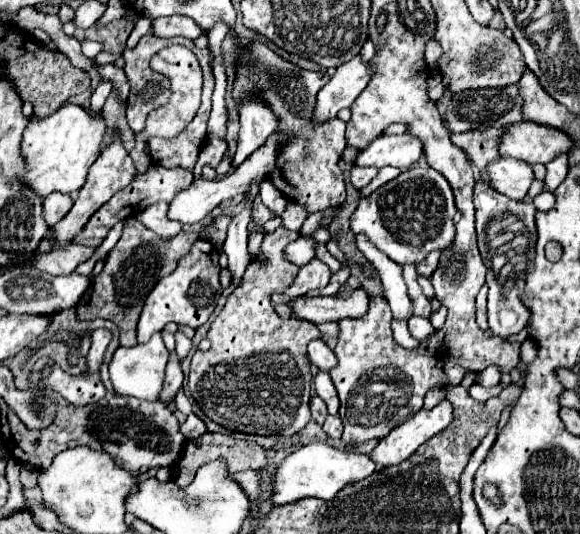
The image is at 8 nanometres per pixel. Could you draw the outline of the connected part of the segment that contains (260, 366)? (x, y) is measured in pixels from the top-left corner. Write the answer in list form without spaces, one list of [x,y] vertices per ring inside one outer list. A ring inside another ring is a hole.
[[[283,225],[273,233],[267,233],[261,243],[261,259],[253,259],[243,277],[241,287],[229,295],[225,307],[215,317],[209,327],[209,351],[195,351],[191,361],[189,391],[199,403],[201,411],[215,423],[223,425],[229,431],[243,431],[255,435],[295,435],[307,421],[309,413],[309,393],[311,393],[311,361],[307,359],[307,343],[313,339],[323,339],[315,323],[299,317],[279,317],[275,311],[269,311],[269,297],[273,291],[283,291],[295,281],[299,267],[287,261],[285,247],[299,237],[297,231],[289,231]]]

